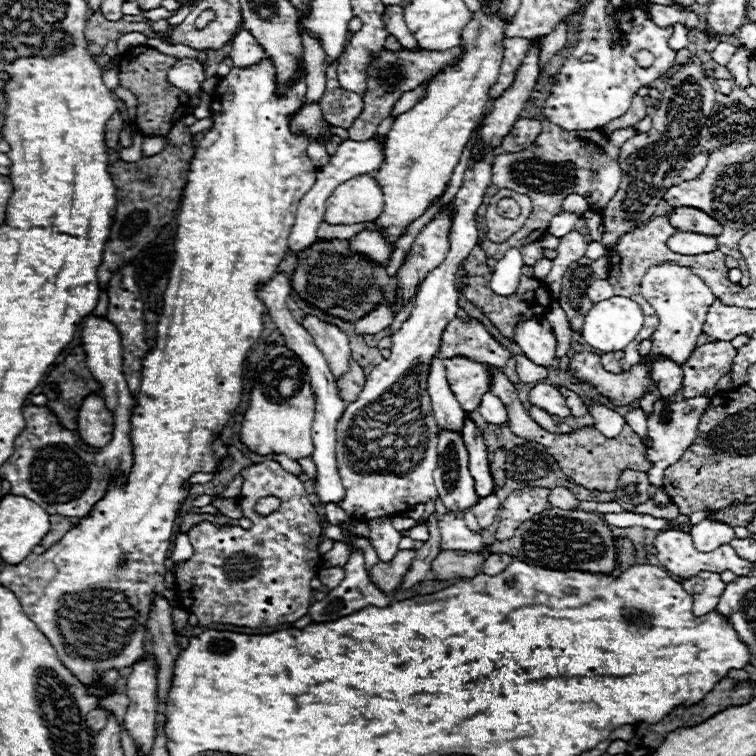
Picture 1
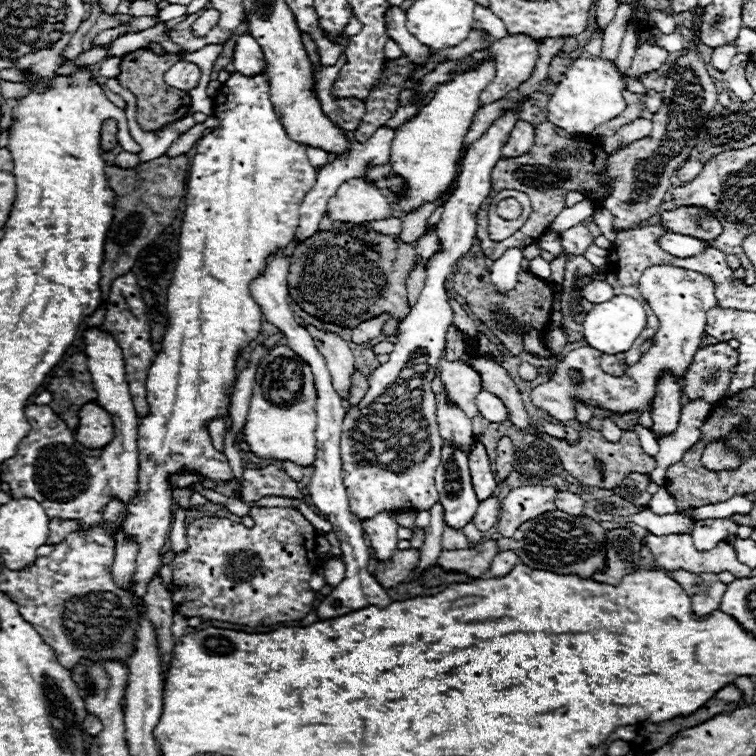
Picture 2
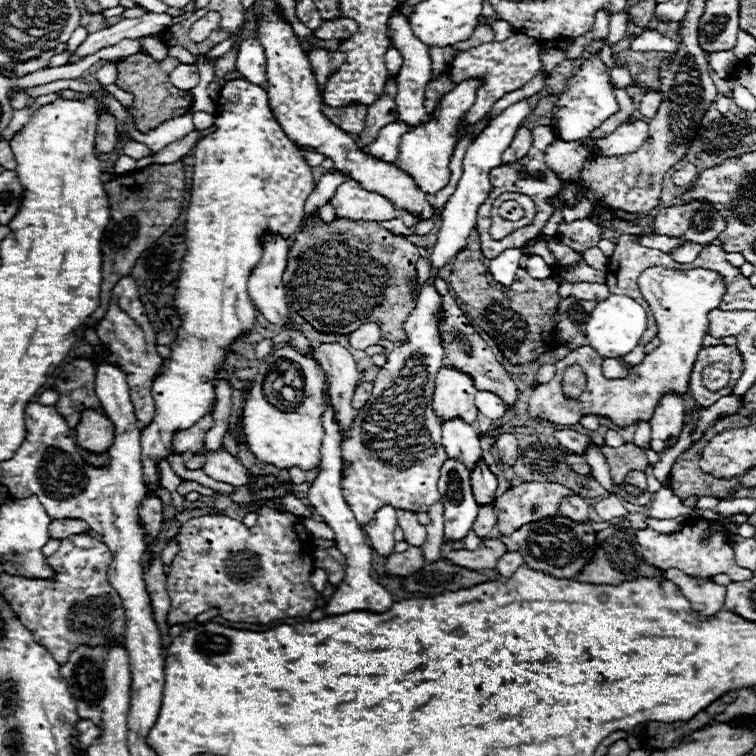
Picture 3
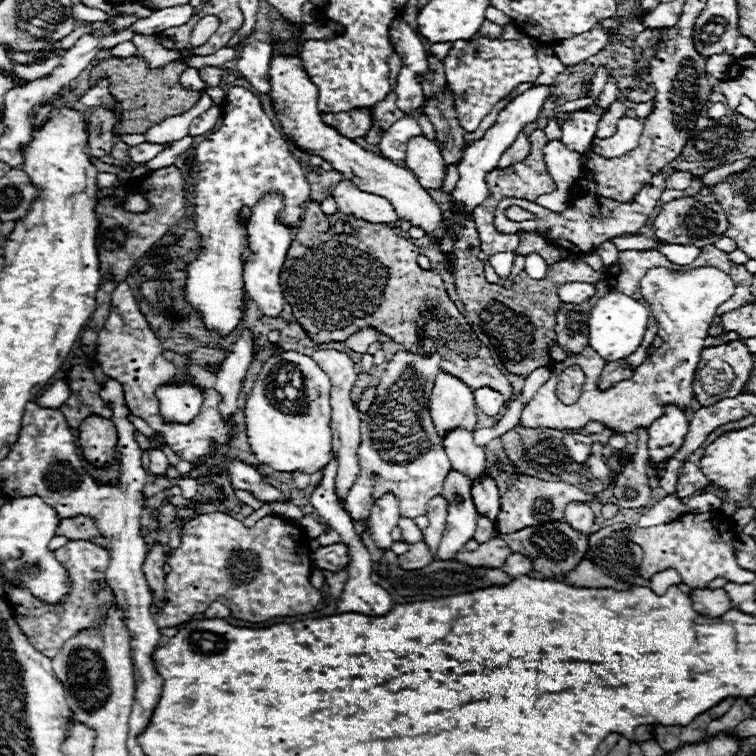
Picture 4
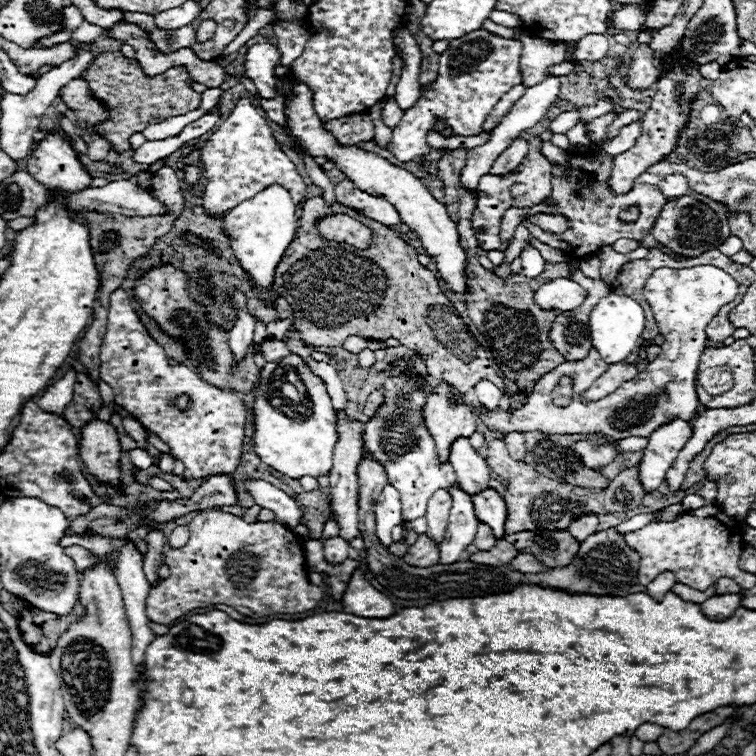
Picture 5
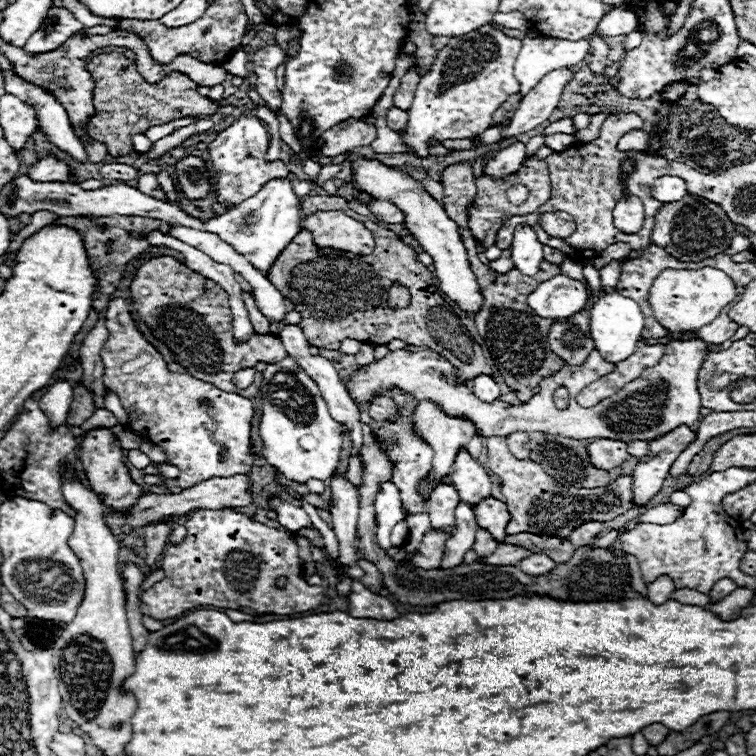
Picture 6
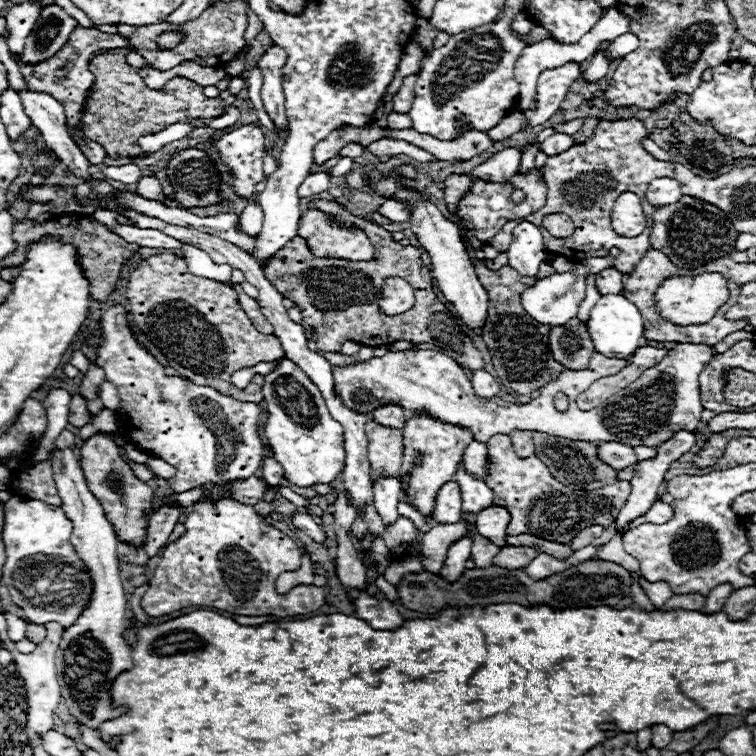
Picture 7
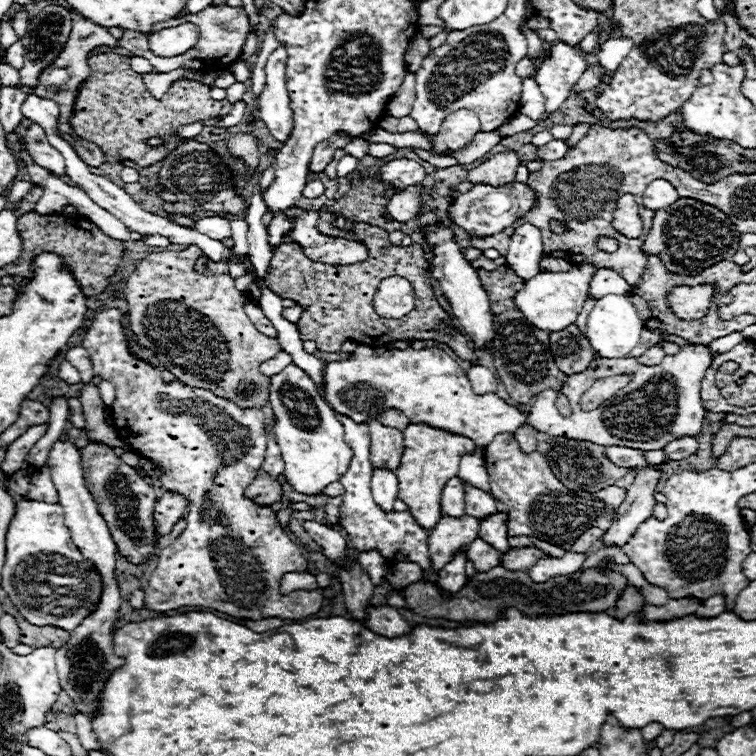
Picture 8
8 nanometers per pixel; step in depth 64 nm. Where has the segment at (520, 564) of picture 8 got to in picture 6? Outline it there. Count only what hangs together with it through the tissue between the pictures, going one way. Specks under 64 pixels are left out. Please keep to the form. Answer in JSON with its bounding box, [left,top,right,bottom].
[484,544,532,566]

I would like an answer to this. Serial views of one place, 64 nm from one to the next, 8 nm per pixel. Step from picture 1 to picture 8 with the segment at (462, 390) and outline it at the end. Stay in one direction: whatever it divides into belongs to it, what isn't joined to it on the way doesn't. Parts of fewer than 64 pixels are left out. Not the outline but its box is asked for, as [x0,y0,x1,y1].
[398,424,474,532]

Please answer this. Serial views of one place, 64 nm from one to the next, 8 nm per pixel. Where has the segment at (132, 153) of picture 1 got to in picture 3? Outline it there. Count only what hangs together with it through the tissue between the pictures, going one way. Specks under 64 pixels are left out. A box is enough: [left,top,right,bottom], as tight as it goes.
[113,155,136,174]

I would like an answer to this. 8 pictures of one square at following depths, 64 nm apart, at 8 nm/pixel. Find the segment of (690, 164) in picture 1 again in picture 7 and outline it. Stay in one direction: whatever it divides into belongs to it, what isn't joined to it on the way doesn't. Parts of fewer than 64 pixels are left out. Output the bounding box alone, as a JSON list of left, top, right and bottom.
[644,178,682,206]

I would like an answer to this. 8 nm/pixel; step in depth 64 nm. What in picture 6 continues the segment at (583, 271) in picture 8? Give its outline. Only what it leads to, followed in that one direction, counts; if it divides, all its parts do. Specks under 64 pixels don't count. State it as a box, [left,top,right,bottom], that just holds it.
[526,244,630,322]

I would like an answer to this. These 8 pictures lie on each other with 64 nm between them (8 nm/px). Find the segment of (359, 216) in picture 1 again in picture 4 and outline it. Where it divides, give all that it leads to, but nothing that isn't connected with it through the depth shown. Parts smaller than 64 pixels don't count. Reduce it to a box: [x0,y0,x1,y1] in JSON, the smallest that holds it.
[332,180,398,224]

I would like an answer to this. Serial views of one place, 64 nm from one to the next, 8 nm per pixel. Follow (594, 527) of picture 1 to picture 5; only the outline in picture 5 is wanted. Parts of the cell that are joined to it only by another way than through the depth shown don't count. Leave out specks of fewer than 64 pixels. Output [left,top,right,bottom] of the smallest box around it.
[504,530,580,568]

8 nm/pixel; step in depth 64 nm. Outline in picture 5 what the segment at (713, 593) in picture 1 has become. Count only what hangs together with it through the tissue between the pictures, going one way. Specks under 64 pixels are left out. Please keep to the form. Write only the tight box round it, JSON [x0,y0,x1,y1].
[646,572,742,620]

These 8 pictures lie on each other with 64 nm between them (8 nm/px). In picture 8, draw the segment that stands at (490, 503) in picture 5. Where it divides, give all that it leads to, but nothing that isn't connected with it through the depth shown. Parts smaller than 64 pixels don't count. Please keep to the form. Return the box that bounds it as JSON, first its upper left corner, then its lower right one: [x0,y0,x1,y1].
[480,512,510,554]

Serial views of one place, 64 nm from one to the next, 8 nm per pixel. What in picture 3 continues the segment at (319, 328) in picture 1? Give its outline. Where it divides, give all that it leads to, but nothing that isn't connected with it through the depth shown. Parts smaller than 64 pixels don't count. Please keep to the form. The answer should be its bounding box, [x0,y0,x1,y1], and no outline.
[314,344,362,438]

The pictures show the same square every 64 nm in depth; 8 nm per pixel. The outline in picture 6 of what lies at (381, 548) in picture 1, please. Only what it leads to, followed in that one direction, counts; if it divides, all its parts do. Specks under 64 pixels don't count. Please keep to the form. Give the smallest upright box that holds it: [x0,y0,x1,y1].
[374,482,404,550]

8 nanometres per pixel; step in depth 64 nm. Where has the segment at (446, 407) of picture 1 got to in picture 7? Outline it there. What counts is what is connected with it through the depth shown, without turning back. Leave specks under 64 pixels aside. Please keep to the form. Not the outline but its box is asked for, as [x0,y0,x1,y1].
[452,464,494,514]

